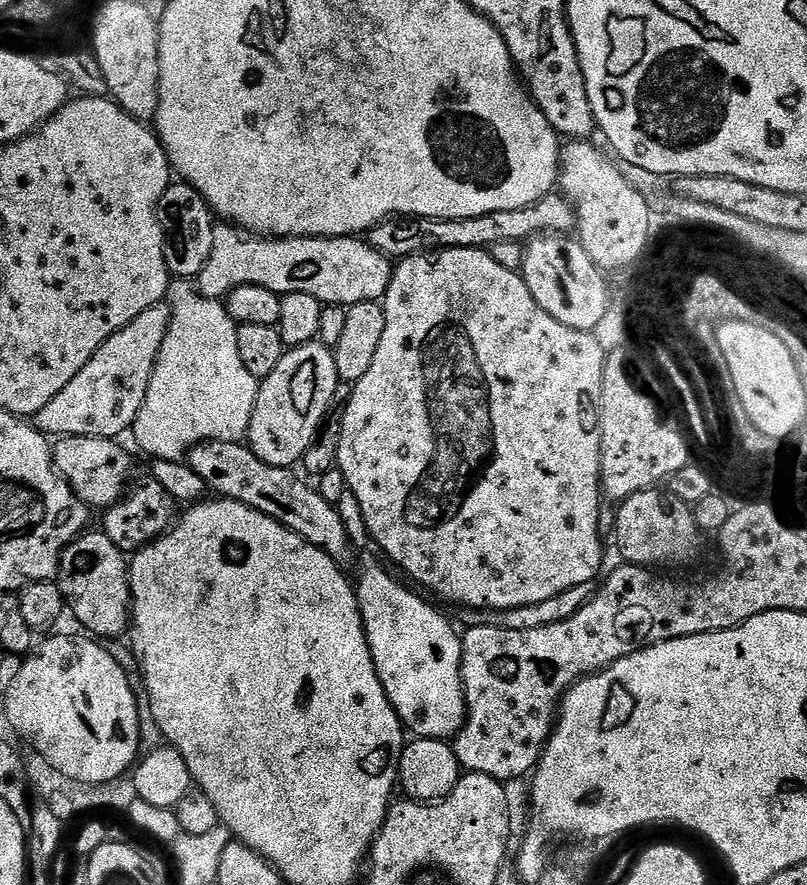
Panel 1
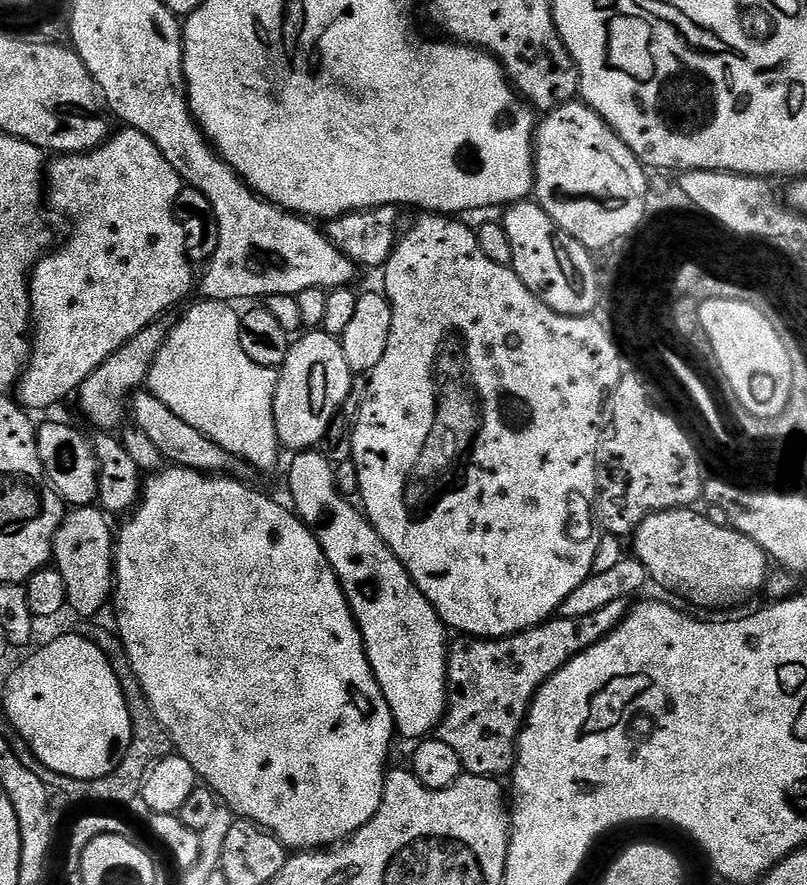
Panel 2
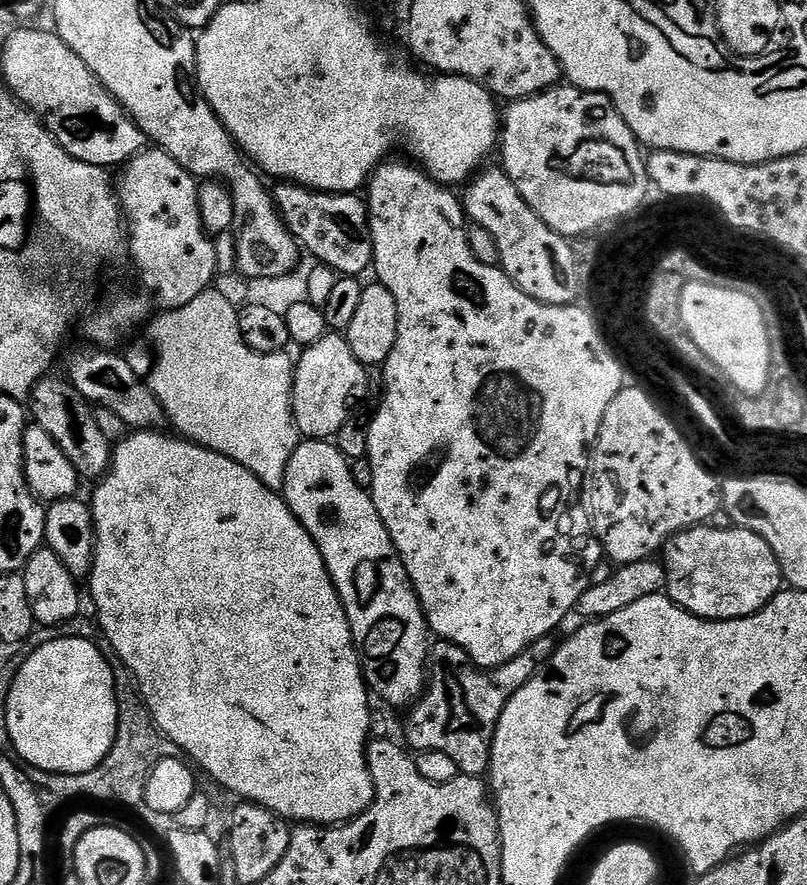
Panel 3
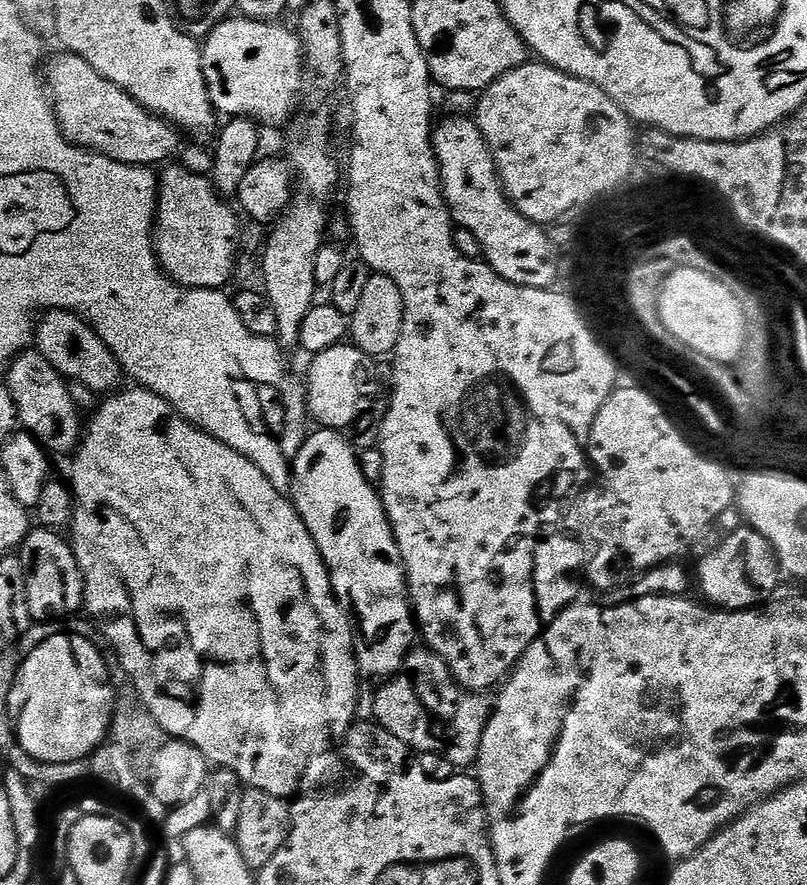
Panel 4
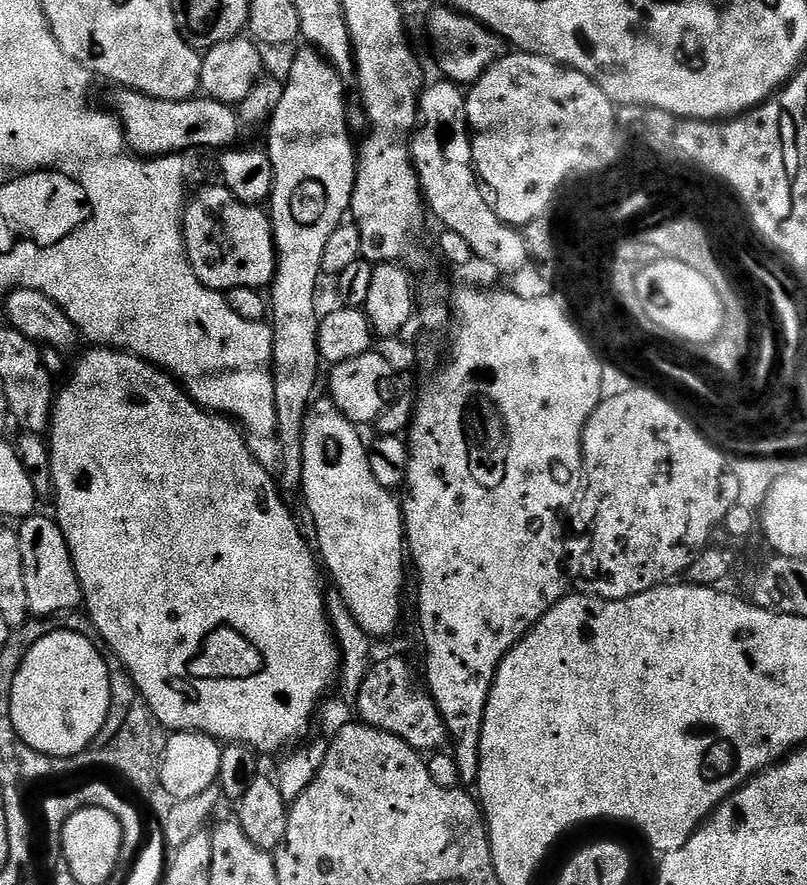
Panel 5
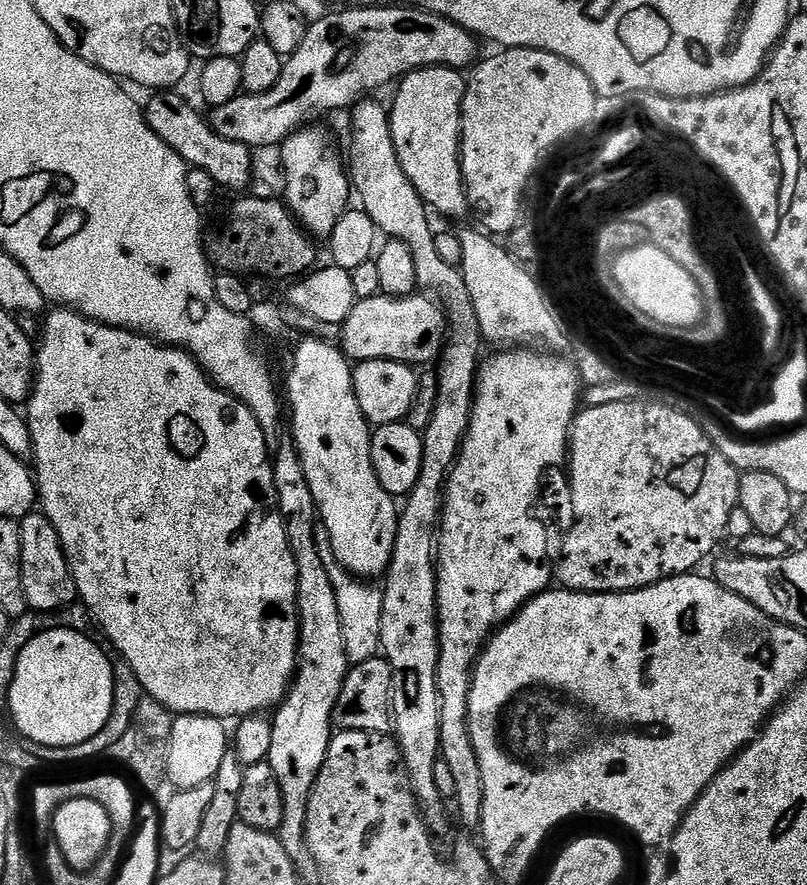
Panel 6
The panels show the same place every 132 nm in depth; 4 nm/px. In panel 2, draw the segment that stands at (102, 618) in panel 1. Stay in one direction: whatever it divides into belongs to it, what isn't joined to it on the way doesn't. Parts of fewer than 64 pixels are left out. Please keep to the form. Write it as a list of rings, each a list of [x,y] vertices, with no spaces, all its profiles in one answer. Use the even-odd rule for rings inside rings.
[[[99,507],[72,508],[52,539],[52,560],[66,582],[67,607],[92,616],[114,592],[114,528]]]

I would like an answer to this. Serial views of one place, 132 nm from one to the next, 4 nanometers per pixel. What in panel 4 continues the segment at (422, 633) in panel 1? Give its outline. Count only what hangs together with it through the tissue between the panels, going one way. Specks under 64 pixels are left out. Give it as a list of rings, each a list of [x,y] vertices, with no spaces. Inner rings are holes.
[[[320,428],[319,430],[313,431],[311,435],[305,439],[304,445],[300,447],[300,453],[296,455],[296,461],[292,464],[292,491],[290,493],[290,499],[292,505],[296,507],[297,514],[302,518],[302,522],[306,522],[306,530],[310,530],[310,538],[314,538],[314,542],[318,546],[318,550],[324,559],[324,565],[328,567],[330,582],[336,595],[336,601],[339,602],[341,608],[347,611],[354,625],[356,664],[360,667],[361,677],[368,679],[369,676],[370,679],[376,680],[375,682],[383,682],[395,676],[396,673],[403,668],[404,659],[407,658],[410,649],[413,647],[412,639],[417,639],[418,636],[418,624],[414,619],[414,609],[410,603],[408,594],[408,575],[404,573],[402,554],[396,545],[392,523],[388,521],[384,504],[380,501],[377,485],[371,484],[366,478],[366,474],[362,474],[362,466],[360,465],[360,457],[357,449],[352,447],[351,439],[349,439],[343,431],[333,430],[331,428]]]

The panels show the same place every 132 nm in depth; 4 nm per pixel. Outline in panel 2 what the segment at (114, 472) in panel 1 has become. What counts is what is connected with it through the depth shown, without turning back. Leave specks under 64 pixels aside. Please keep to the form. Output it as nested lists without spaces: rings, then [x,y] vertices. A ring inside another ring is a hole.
[[[52,420],[49,424],[40,424],[36,430],[38,458],[44,467],[44,479],[48,481],[56,495],[72,508],[87,508],[98,500],[98,470],[96,451],[76,428],[68,424],[59,424]]]

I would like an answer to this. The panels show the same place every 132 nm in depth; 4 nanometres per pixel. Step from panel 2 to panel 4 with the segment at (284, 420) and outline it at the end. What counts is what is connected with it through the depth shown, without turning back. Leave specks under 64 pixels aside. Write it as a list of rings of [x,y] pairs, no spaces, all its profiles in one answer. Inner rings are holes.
[[[351,342],[315,353],[311,360],[312,365],[308,368],[308,384],[306,383],[309,417],[315,423],[317,420],[320,428],[351,429],[361,408],[365,408],[379,397],[376,396],[380,392],[380,372],[376,369],[377,361],[362,350],[358,350]]]

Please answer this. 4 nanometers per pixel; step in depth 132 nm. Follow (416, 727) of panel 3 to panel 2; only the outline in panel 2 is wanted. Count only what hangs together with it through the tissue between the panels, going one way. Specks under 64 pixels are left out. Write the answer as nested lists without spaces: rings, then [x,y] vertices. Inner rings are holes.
[[[624,600],[610,602],[596,613],[576,620],[552,618],[516,636],[504,636],[500,640],[491,638],[460,638],[448,650],[448,702],[444,717],[438,725],[438,738],[454,750],[460,759],[460,767],[470,776],[500,778],[511,773],[516,762],[516,737],[524,727],[524,717],[536,697],[536,691],[547,682],[566,662],[580,652],[585,652],[603,636],[613,632],[626,615]]]

